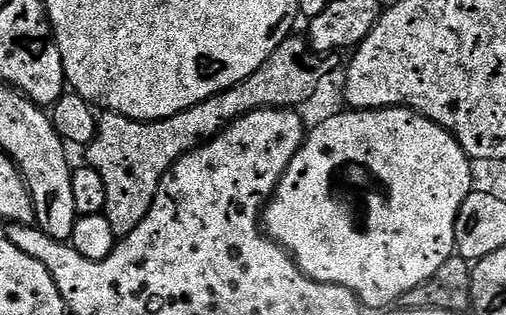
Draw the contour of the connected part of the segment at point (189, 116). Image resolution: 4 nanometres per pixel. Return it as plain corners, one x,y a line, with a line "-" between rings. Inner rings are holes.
293,34
284,40
238,86
190,110
174,114
165,120
131,120
116,112
104,112
96,125
96,138
87,145
87,167
98,170
102,182
106,182
106,206
103,215
110,222
118,238
129,236
150,214
150,206
158,194
160,180
174,166
174,162
200,145
213,140
219,132
229,128
240,116
250,114
259,108
299,109
320,88
324,75
331,70
331,59
317,54
308,47
307,39

